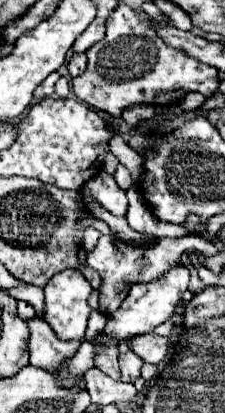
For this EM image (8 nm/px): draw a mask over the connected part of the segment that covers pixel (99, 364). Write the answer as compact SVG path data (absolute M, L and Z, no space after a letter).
M110 339L110 347L102 347L102 351L98 351L98 355L94 357L94 367L100 369L102 373L106 373L112 379L120 379L120 371L118 371L118 343L114 343L114 339Z

